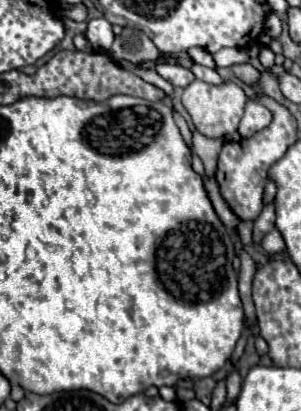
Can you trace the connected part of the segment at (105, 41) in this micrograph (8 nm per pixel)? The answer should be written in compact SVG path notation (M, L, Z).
M95 18L95 20L89 20L87 22L87 30L85 30L85 38L89 40L89 44L95 48L95 50L101 50L101 52L107 52L113 44L113 30L111 30L111 24L105 20L105 18Z

